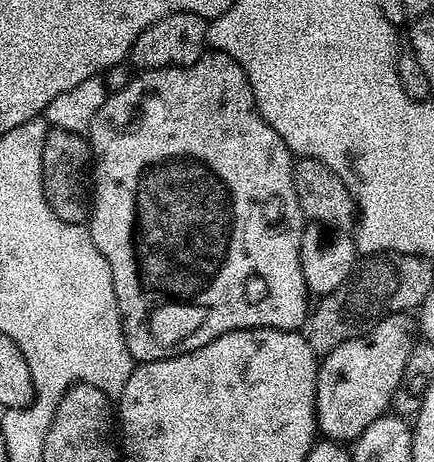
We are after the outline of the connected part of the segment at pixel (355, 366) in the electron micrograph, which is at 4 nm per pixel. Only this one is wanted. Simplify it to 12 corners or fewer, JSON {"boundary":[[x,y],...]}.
{"boundary":[[387,315],[316,368],[316,429],[351,444],[391,408],[418,327]]}

